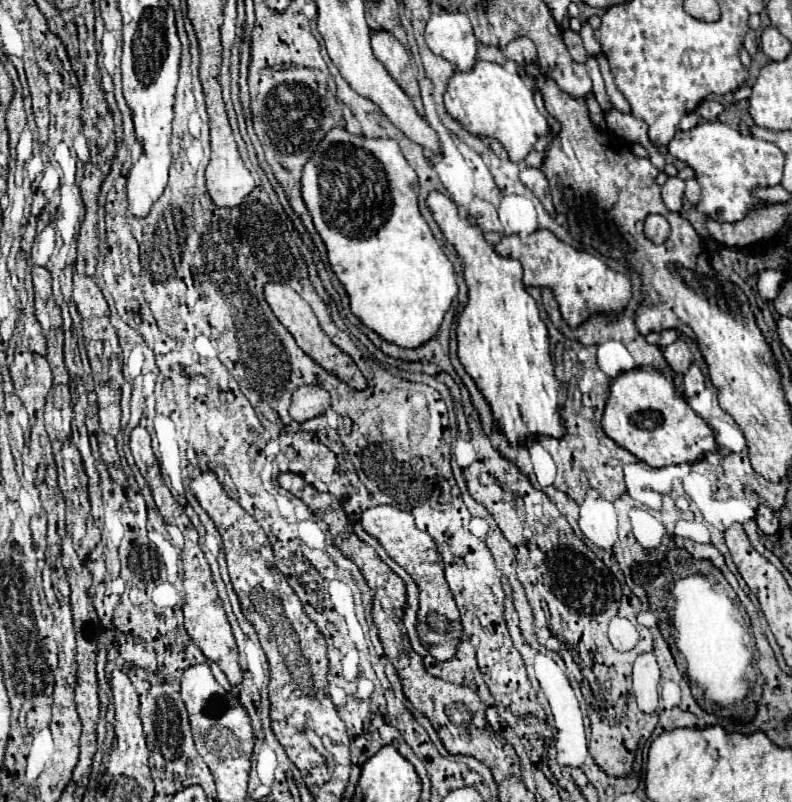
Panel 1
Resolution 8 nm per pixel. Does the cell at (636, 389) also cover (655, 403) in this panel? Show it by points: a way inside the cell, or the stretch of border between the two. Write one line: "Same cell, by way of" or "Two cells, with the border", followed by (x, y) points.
Same cell, by way of (643, 399)

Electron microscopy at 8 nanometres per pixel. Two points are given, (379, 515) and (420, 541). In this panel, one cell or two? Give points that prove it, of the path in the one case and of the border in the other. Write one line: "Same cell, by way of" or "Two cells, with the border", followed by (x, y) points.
Same cell, by way of (401, 527)

